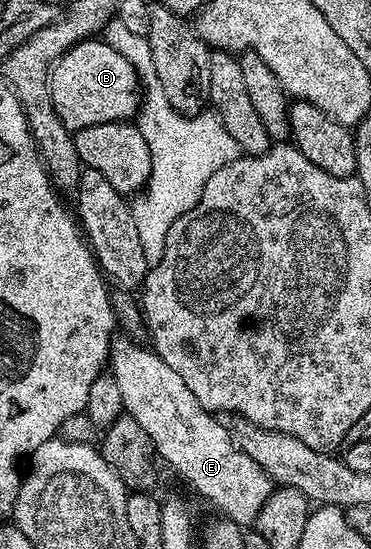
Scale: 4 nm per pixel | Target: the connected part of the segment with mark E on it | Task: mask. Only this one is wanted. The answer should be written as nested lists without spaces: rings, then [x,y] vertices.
[[[128,336],[113,337],[110,351],[110,373],[122,392],[124,414],[142,424],[146,436],[150,436],[154,444],[157,455],[163,461],[165,458],[210,505],[217,506],[223,517],[235,522],[237,527],[251,527],[262,504],[266,504],[266,500],[272,495],[274,489],[272,477],[247,452],[236,445],[231,429],[227,425],[223,426],[213,411],[198,404],[194,392],[186,388],[186,380],[182,380],[182,376],[178,376],[178,372],[174,372],[174,368],[166,364],[166,360],[158,357],[155,350],[147,345],[135,346],[132,342],[135,341]]]

